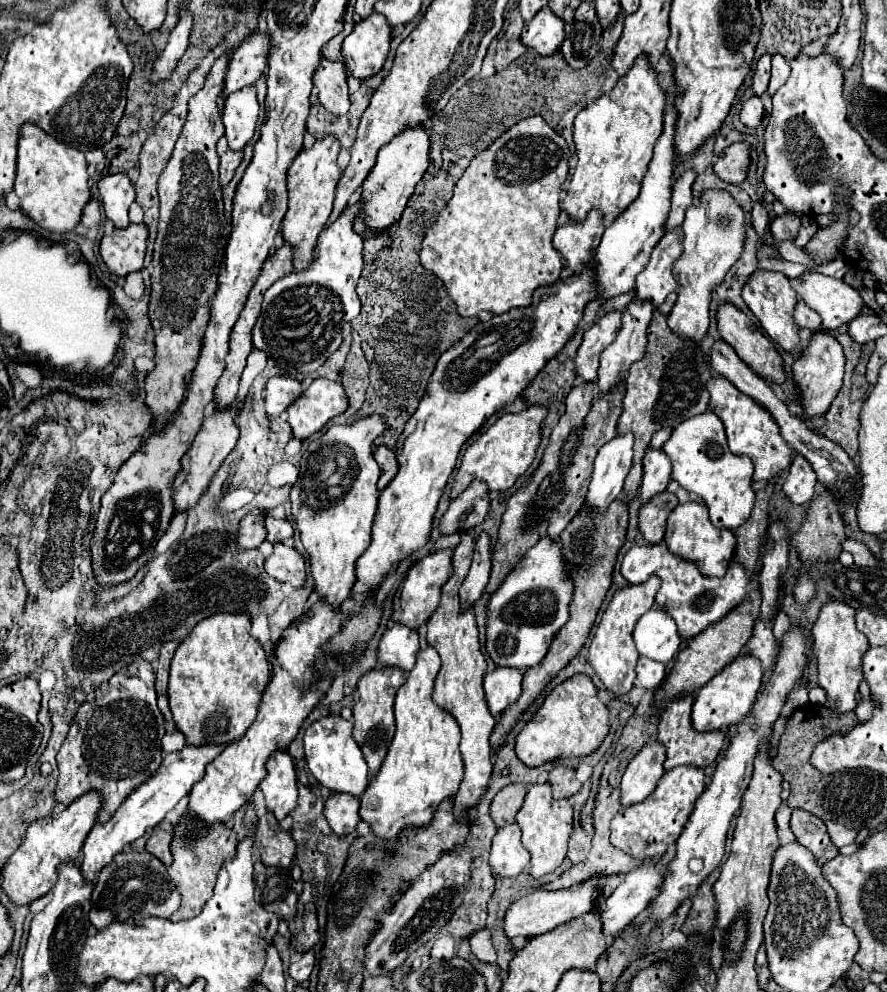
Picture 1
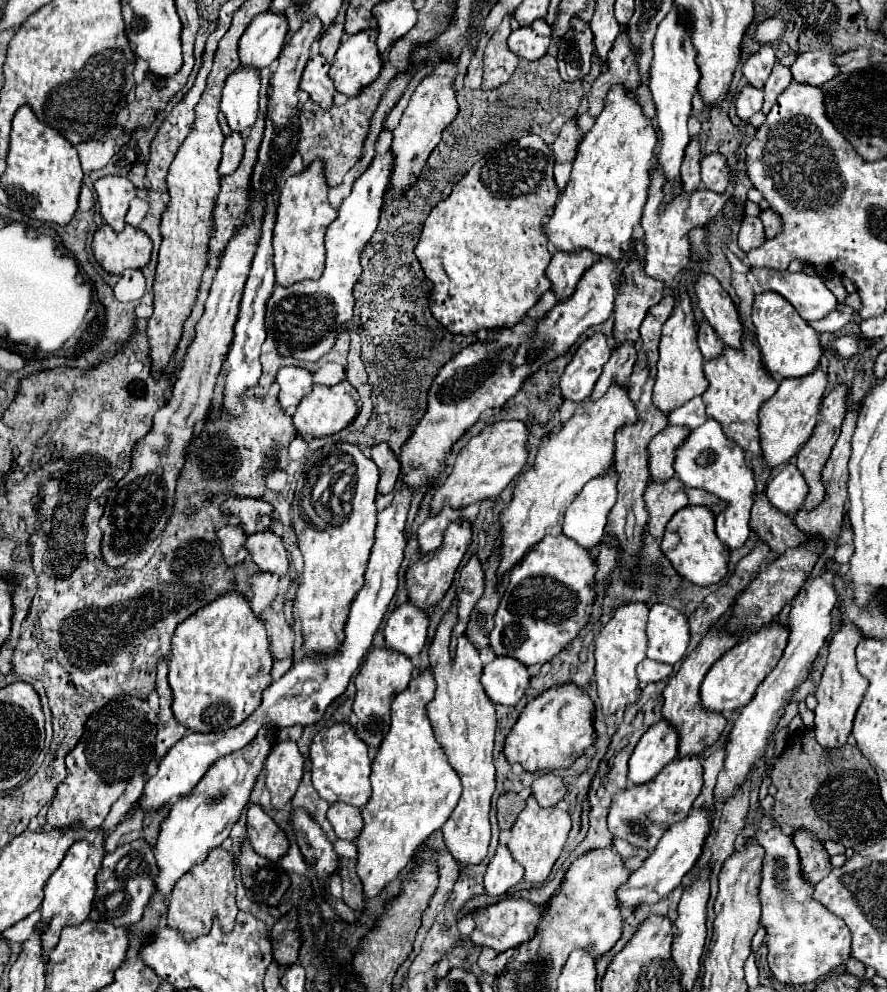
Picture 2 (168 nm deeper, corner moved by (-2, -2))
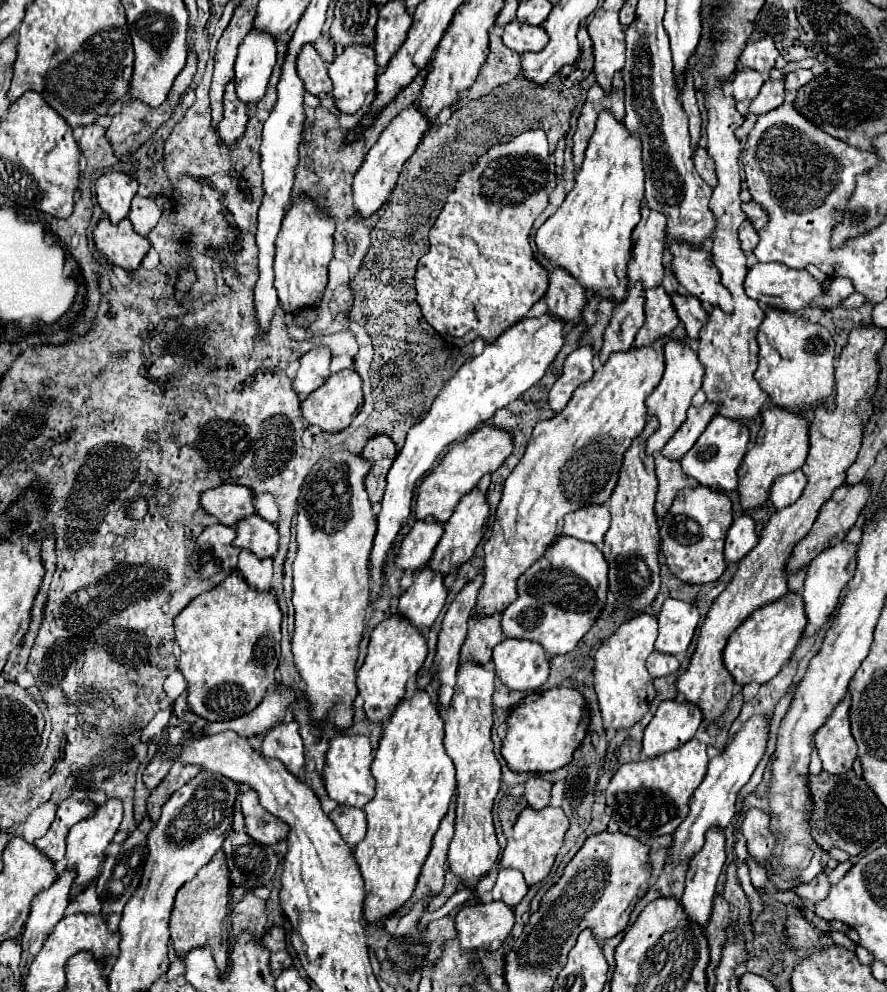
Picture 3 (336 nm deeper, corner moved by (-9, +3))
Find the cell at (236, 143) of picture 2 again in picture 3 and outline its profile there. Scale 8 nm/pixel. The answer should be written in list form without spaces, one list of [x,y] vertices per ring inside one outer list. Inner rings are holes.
[[[230,81],[224,93],[224,119],[220,121],[220,129],[218,129],[220,139],[226,145],[238,143],[246,131],[246,123],[248,123],[248,107],[236,101],[236,91]]]

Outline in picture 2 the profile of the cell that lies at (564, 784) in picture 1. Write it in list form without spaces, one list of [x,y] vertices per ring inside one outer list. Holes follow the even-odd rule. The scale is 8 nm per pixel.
[[[547,772],[547,774],[541,774],[539,778],[533,780],[531,790],[533,790],[533,796],[537,798],[539,806],[549,808],[549,806],[555,806],[559,800],[563,800],[567,786],[559,776]]]

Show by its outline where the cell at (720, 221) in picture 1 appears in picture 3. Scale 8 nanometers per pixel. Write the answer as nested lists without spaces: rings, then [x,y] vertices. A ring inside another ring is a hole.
[[[672,333],[668,343],[664,345],[664,361],[666,361],[664,377],[658,383],[658,387],[652,391],[652,395],[646,399],[648,413],[656,415],[660,421],[660,429],[648,439],[648,447],[646,447],[648,453],[660,451],[668,443],[668,439],[678,431],[678,427],[684,423],[684,417],[694,393],[702,387],[702,381],[704,381],[704,365],[700,363],[698,353],[690,347],[688,337],[678,337],[676,333]]]

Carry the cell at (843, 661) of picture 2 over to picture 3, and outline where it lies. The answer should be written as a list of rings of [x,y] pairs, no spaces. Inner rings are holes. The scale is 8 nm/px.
[[[846,693],[840,705],[836,705],[828,721],[818,729],[814,737],[822,759],[822,767],[828,773],[846,773],[856,759],[858,747],[850,733],[850,705],[852,695]]]

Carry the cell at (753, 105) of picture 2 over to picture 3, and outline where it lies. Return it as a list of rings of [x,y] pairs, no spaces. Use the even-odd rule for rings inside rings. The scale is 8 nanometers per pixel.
[[[740,69],[732,79],[734,99],[736,101],[744,101],[744,99],[752,101],[758,97],[762,85],[764,85],[764,77],[760,73],[754,73],[750,69]]]

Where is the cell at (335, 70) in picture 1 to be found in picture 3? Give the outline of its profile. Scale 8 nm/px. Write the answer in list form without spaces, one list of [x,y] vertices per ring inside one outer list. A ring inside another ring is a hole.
[[[304,45],[300,57],[296,61],[304,87],[312,95],[322,95],[332,91],[332,79],[328,77],[328,67],[314,49],[314,45]]]

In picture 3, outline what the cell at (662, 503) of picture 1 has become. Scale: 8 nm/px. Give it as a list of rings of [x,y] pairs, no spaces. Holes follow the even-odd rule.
[[[656,453],[656,477],[658,477],[658,495],[656,495],[656,515],[662,519],[676,493],[684,487],[696,487],[698,481],[688,477],[678,461],[670,461],[666,457],[662,457],[660,453]]]

